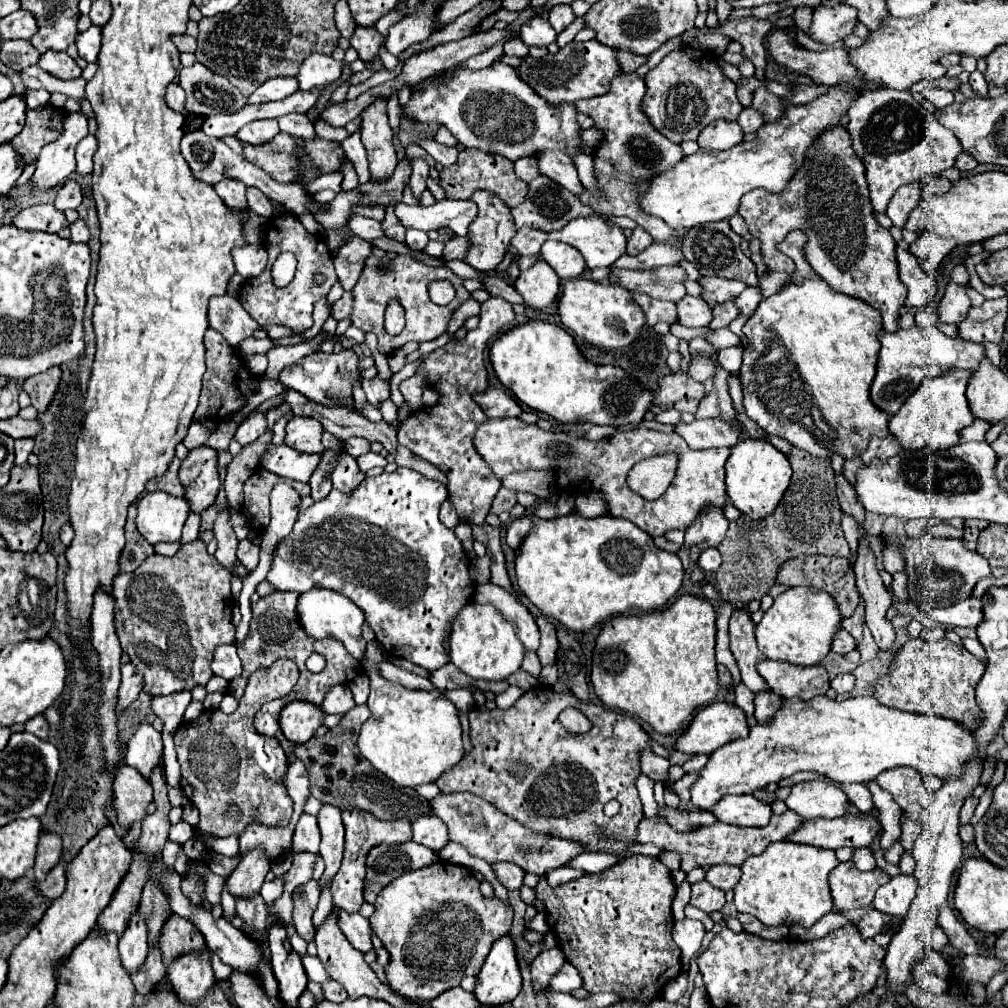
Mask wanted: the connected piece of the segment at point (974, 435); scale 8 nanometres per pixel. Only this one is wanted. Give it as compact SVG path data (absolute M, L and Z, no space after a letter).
M974 420L970 426L966 426L966 428L962 428L958 432L960 434L960 442L970 442L970 440L978 440L980 442L980 440L984 440L988 428L990 428L990 424L982 422L982 420Z

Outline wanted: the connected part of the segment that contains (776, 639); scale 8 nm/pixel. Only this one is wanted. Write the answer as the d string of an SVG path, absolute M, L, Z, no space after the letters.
M788 588L782 592L770 610L764 612L762 622L756 626L758 648L770 660L784 660L798 666L816 666L832 646L834 634L840 630L842 614L836 600L822 590L814 588Z

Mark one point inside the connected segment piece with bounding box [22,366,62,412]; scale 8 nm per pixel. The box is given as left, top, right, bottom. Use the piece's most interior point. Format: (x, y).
(41, 388)

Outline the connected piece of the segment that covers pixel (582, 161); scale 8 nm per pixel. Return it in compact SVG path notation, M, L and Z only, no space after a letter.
M576 154L572 156L572 162L576 164L576 170L578 170L578 176L580 176L580 182L588 188L588 190L596 190L596 180L592 176L592 156L590 154Z

